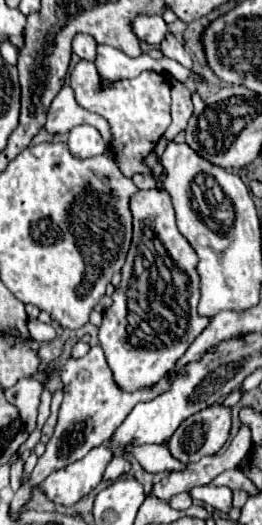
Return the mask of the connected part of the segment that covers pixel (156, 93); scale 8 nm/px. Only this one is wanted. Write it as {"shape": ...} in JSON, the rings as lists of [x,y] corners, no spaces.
{"shape":[[[81,60],[69,74],[69,86],[75,92],[75,100],[89,112],[103,116],[111,126],[111,152],[113,160],[119,166],[125,178],[133,174],[153,174],[153,170],[143,164],[143,160],[153,152],[159,138],[165,134],[167,126],[171,124],[171,94],[169,94],[169,80],[157,72],[141,72],[133,80],[125,80],[113,84],[111,88],[99,88],[101,78],[91,62]]]}

